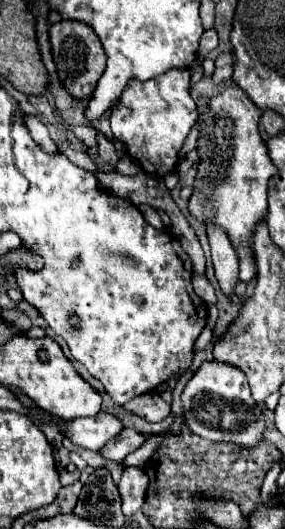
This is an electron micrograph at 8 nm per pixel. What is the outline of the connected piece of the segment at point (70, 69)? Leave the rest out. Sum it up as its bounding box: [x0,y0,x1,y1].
[49,20,107,98]

